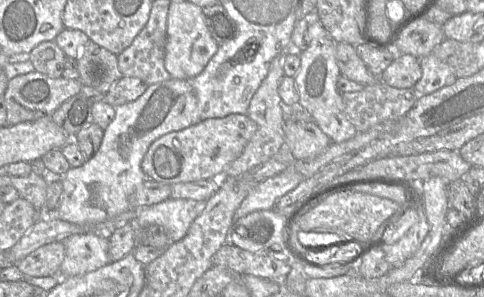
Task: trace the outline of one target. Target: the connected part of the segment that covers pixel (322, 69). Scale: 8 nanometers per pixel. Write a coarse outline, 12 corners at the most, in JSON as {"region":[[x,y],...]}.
{"region":[[309,26],[299,105],[332,142],[357,134],[345,114],[336,45]]}

